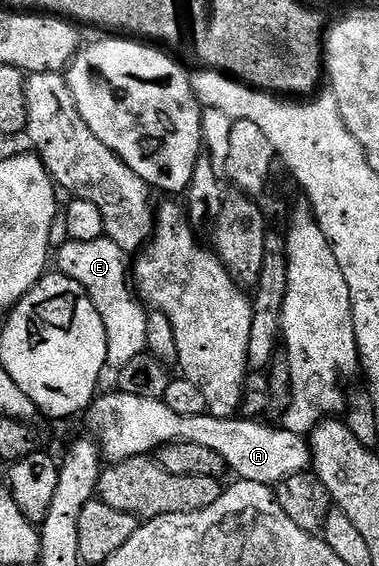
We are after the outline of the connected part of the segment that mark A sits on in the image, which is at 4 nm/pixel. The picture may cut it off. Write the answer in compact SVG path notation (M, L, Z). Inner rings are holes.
M113 392L101 393L86 411L88 426L93 435L100 434L98 445L100 453L109 463L121 462L127 458L142 458L159 451L161 446L168 446L172 442L186 444L202 444L202 448L210 448L222 456L225 467L236 473L235 477L241 482L257 482L263 486L275 487L276 483L286 480L295 474L303 474L311 467L312 448L309 439L302 434L295 434L272 424L265 424L260 420L253 420L243 416L235 418L215 418L213 414L199 414L198 416L178 416L159 398L143 398Z

